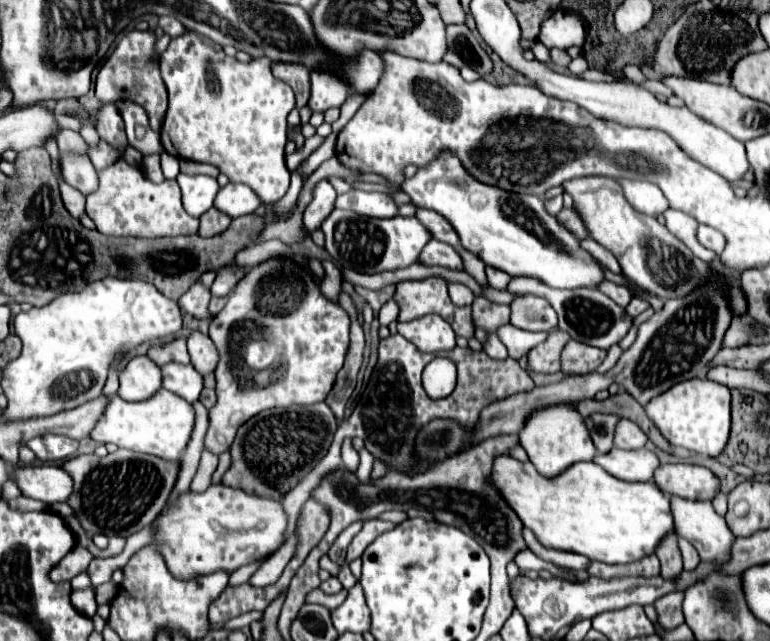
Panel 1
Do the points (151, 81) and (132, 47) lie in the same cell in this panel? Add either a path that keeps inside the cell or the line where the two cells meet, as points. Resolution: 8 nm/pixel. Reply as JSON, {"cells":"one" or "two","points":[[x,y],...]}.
{"cells":"one","points":[[142,62]]}

